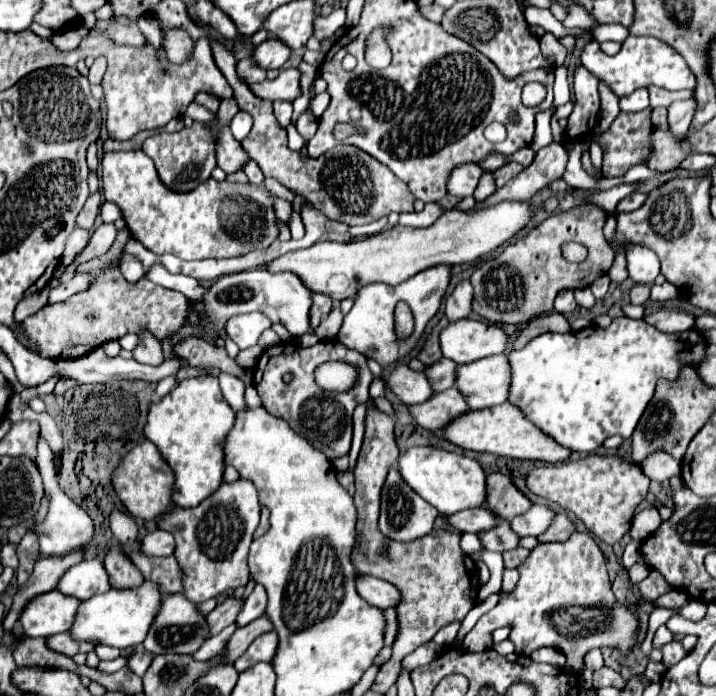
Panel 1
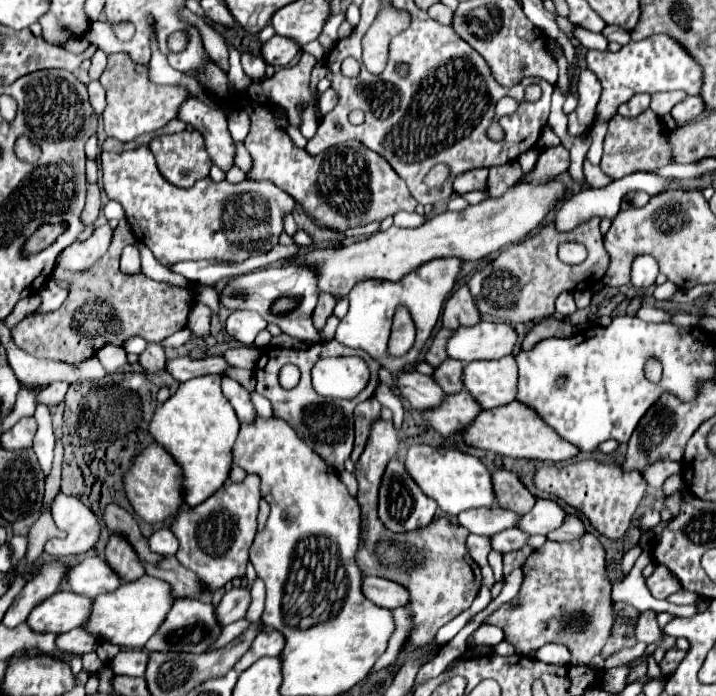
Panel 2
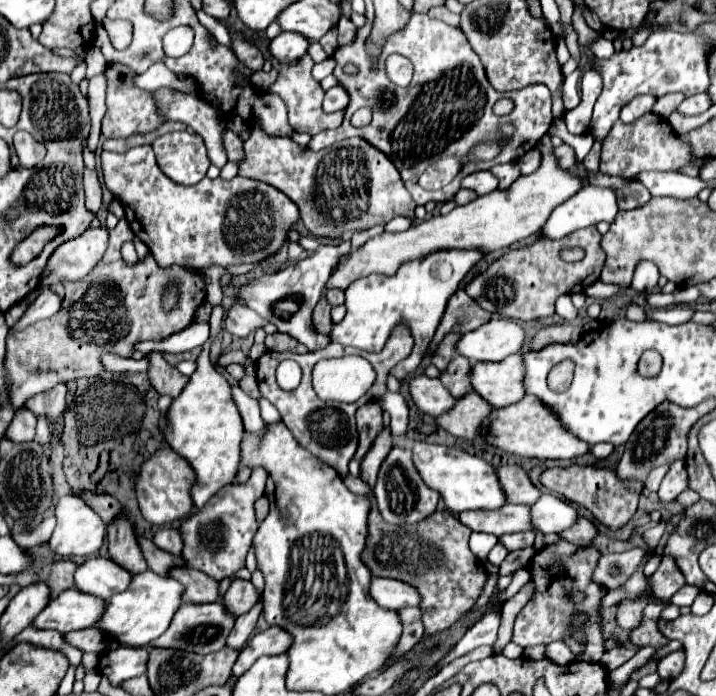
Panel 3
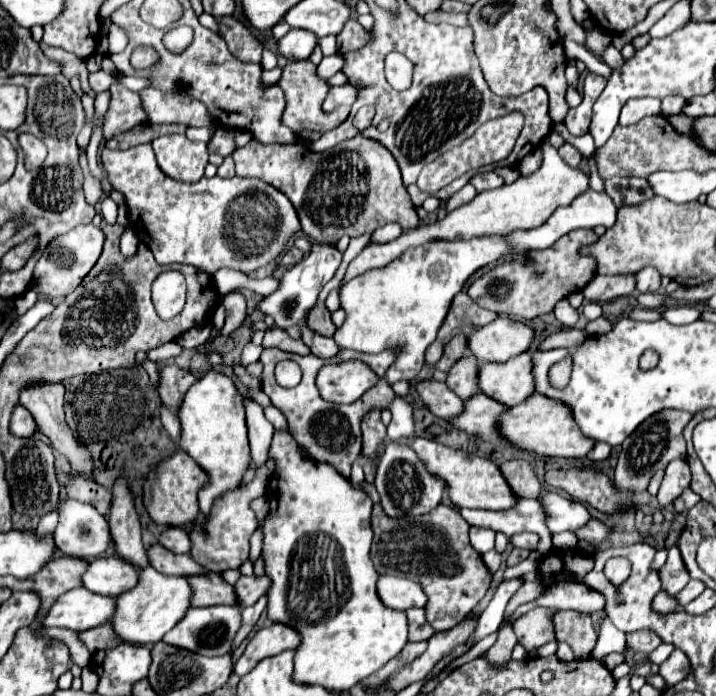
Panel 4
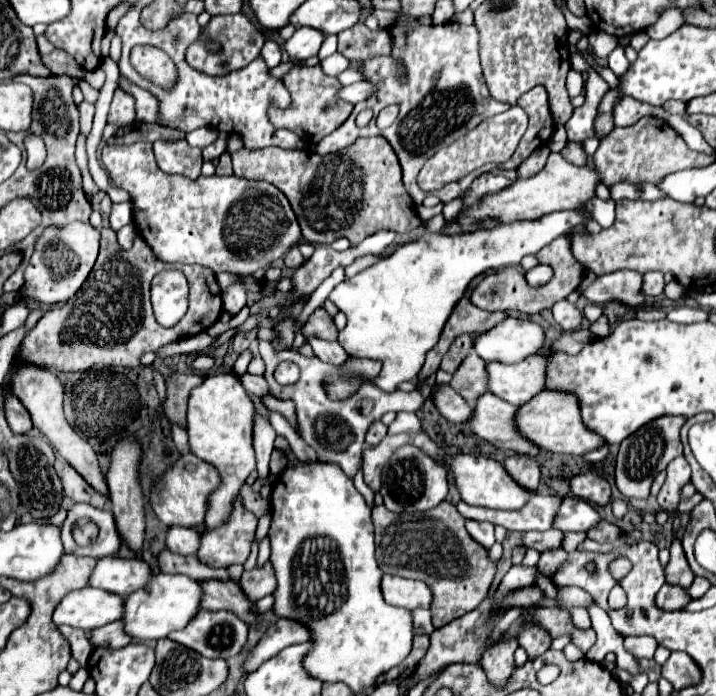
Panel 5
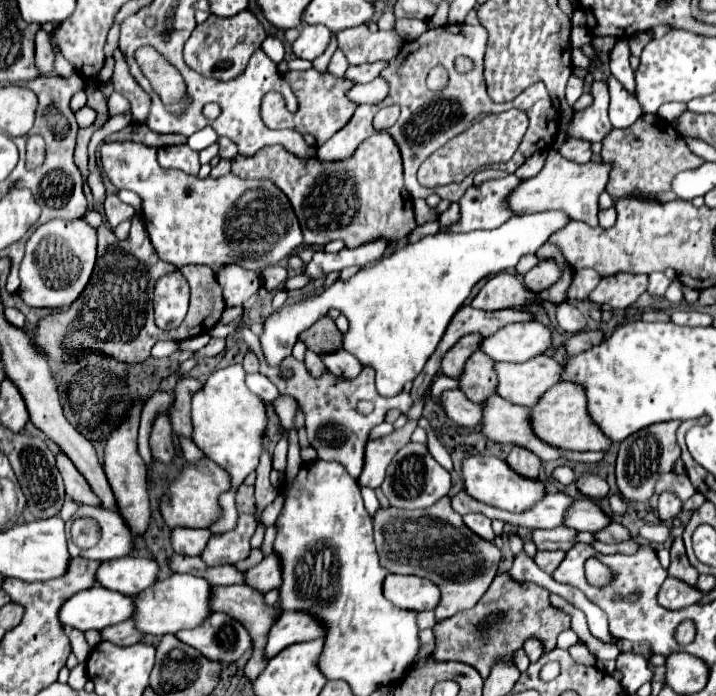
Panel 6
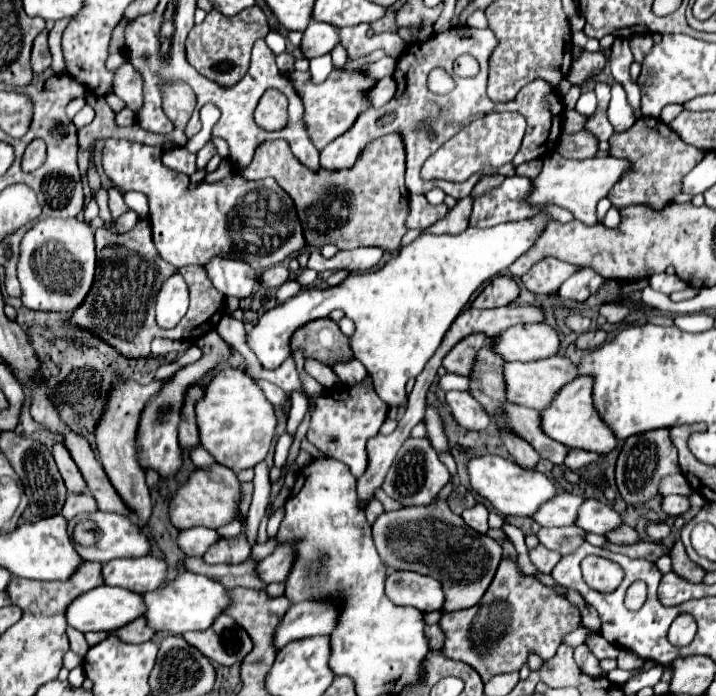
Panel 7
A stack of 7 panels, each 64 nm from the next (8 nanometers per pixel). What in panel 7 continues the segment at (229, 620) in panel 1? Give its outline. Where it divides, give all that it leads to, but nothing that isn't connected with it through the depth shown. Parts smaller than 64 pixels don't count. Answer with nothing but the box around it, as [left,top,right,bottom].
[256,544,294,586]

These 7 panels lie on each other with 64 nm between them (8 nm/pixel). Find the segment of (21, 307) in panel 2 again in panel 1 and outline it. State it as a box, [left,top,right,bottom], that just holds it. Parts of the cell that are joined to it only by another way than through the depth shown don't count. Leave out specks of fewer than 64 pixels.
[16,278,60,320]

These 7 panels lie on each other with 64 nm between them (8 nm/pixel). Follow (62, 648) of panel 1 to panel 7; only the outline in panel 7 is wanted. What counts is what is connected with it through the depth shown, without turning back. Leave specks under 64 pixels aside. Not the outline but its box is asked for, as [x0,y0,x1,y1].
[108,616,154,644]

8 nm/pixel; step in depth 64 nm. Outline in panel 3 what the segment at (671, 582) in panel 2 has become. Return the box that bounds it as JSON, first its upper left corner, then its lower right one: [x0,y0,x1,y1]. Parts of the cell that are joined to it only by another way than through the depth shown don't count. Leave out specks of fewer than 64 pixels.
[650,556,684,602]

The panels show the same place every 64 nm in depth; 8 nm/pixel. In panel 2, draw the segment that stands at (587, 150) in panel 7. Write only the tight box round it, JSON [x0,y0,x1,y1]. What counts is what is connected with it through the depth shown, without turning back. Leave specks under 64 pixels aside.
[520,146,570,184]

